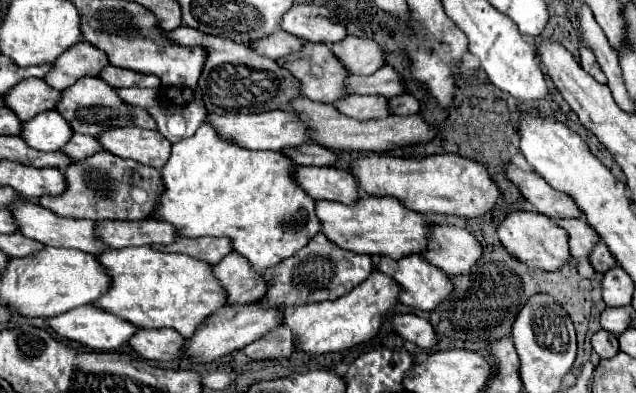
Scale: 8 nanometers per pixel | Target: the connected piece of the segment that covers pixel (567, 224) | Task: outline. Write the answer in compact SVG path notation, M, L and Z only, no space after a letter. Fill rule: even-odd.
M558 219L556 221L562 229L568 233L568 245L570 245L570 257L574 259L576 271L590 279L596 271L588 263L588 253L594 249L594 243L600 241L596 231L584 221L584 219Z

